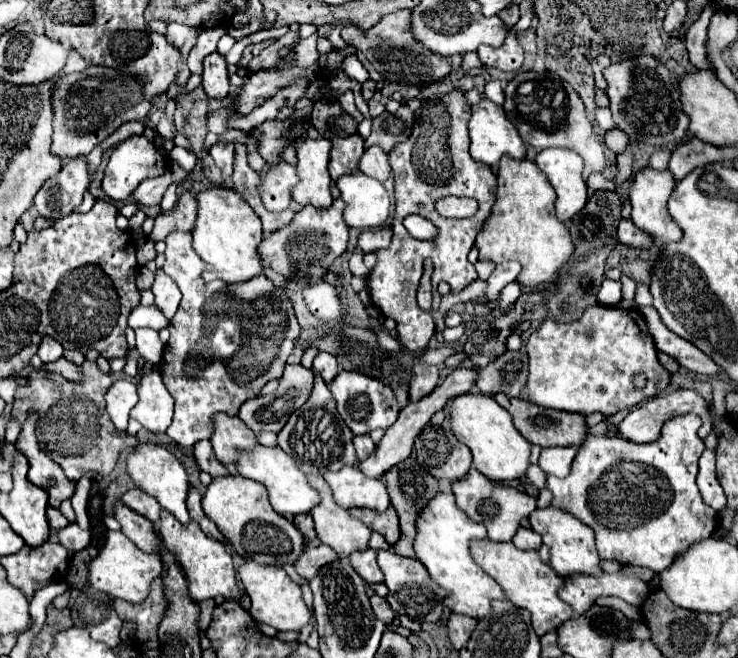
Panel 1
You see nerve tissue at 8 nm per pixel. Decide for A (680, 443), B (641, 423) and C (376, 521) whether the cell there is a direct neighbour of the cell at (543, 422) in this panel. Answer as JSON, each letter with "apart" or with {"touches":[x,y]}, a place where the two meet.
{"A":{"touches":[583,441]},"B":"apart","C":"apart"}

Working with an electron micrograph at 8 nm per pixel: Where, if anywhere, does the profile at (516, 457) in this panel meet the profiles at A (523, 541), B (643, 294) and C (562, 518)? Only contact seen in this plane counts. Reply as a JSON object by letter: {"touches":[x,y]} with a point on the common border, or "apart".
{"A":"apart","B":"apart","C":"apart"}

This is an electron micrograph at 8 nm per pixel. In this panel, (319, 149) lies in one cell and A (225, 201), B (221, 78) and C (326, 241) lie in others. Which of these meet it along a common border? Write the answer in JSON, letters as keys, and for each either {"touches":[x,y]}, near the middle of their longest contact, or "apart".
{"A":"apart","B":"apart","C":{"touches":[318,207]}}

